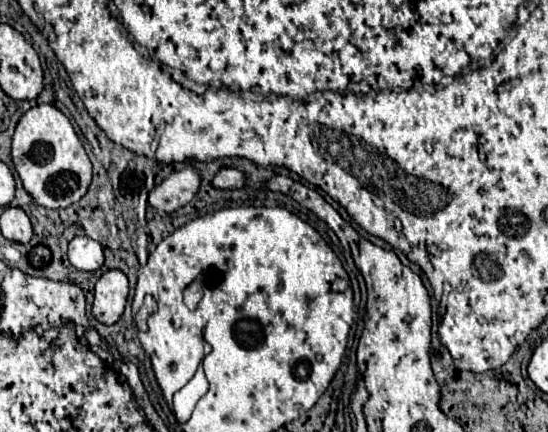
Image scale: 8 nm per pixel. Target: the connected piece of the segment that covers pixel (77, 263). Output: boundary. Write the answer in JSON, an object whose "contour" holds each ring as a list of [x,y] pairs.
{"contour":[[[74,237],[68,245],[68,259],[80,271],[98,271],[104,265],[102,245],[90,237]]]}

